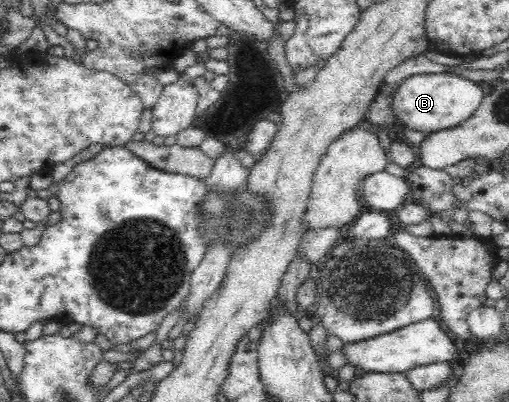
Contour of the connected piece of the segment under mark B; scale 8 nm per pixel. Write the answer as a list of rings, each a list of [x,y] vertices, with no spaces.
[[[454,73],[416,74],[397,84],[390,95],[389,106],[397,122],[427,135],[465,122],[479,107],[484,95],[485,85]]]

